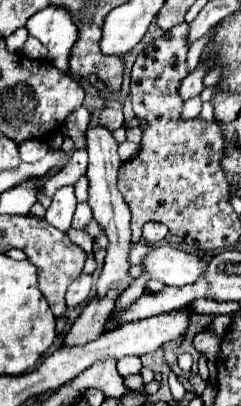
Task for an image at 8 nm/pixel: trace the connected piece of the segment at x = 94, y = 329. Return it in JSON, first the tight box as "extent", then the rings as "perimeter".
{"extent":[61,290,117,346],"perimeter":[[[109,290],[107,298],[89,302],[81,316],[75,320],[71,330],[65,334],[61,346],[85,346],[87,342],[97,340],[105,332],[105,318],[109,318],[113,304],[117,300],[117,290]]]}

